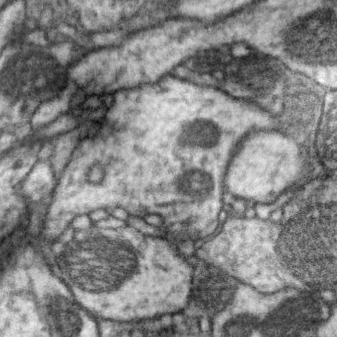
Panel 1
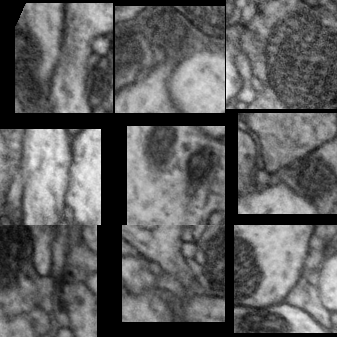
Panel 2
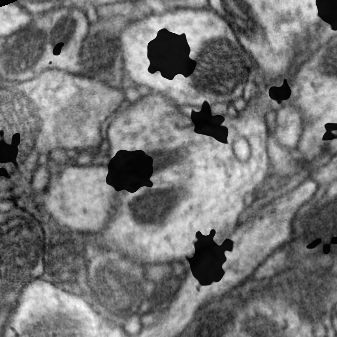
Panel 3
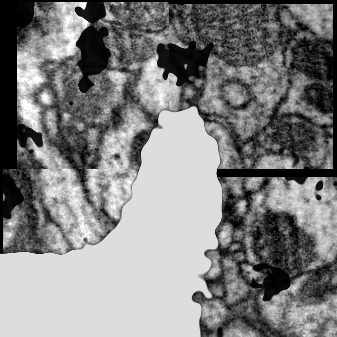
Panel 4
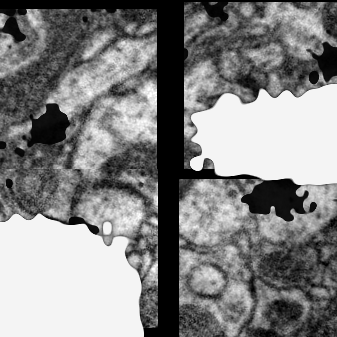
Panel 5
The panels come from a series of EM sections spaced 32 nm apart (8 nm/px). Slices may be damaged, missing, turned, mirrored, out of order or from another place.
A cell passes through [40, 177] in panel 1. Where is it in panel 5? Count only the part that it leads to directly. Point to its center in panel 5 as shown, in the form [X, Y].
[265, 58]

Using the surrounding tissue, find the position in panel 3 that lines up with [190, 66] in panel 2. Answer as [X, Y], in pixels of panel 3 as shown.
[73, 221]

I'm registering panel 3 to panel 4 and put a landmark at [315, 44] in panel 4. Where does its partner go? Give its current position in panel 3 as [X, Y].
[9, 53]

